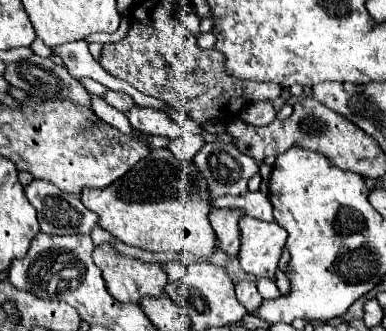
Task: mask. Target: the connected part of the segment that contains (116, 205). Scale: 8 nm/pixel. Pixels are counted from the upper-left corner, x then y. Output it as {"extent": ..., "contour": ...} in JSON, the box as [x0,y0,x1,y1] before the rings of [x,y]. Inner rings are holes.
{"extent":[80,148,218,258],"contour":[[[166,148],[152,150],[150,156],[142,158],[126,176],[112,182],[110,188],[104,188],[104,190],[86,188],[80,198],[82,198],[82,204],[86,204],[86,208],[94,210],[100,216],[98,224],[106,232],[110,232],[114,238],[118,238],[120,242],[124,242],[128,246],[136,246],[136,248],[152,250],[152,252],[182,252],[182,250],[186,250],[198,258],[210,258],[218,248],[214,228],[210,226],[210,220],[208,220],[212,202],[210,202],[206,178],[200,174],[200,170],[194,166],[194,162],[178,160]]]}

